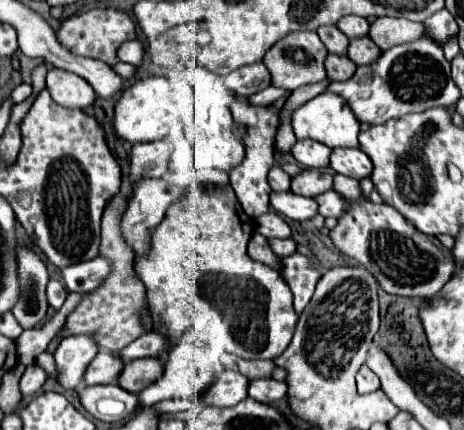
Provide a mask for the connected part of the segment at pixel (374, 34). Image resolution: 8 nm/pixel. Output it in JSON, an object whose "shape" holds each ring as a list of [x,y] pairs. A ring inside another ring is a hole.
{"shape":[[[377,18],[371,24],[371,38],[381,46],[381,50],[389,50],[397,44],[407,44],[419,40],[425,34],[425,26],[421,22],[411,22],[407,18]]]}

